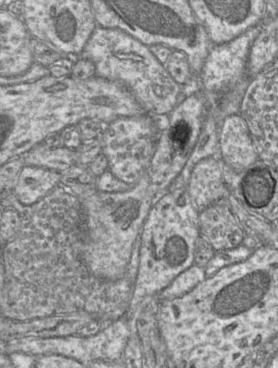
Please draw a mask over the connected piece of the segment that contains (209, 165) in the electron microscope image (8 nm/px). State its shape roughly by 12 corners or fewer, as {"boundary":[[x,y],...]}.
{"boundary":[[219,157],[200,160],[187,192],[200,213],[228,193]]}

